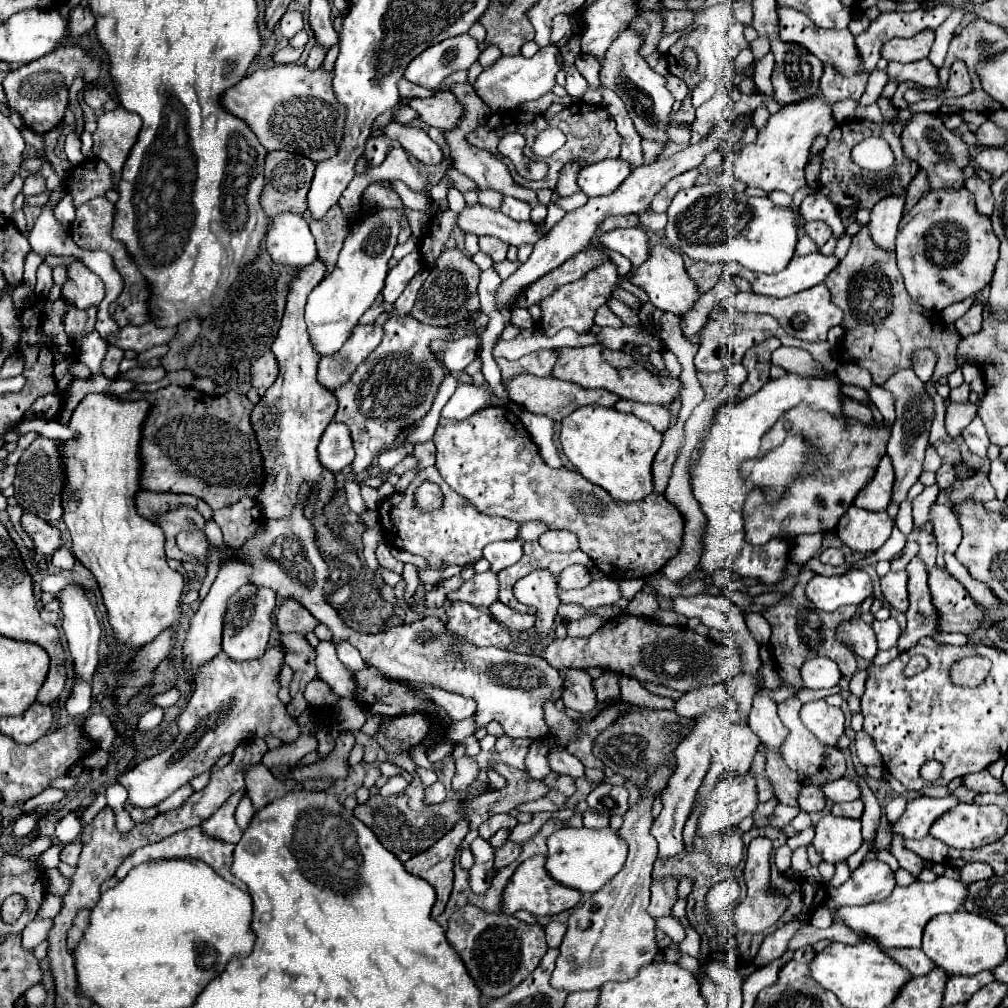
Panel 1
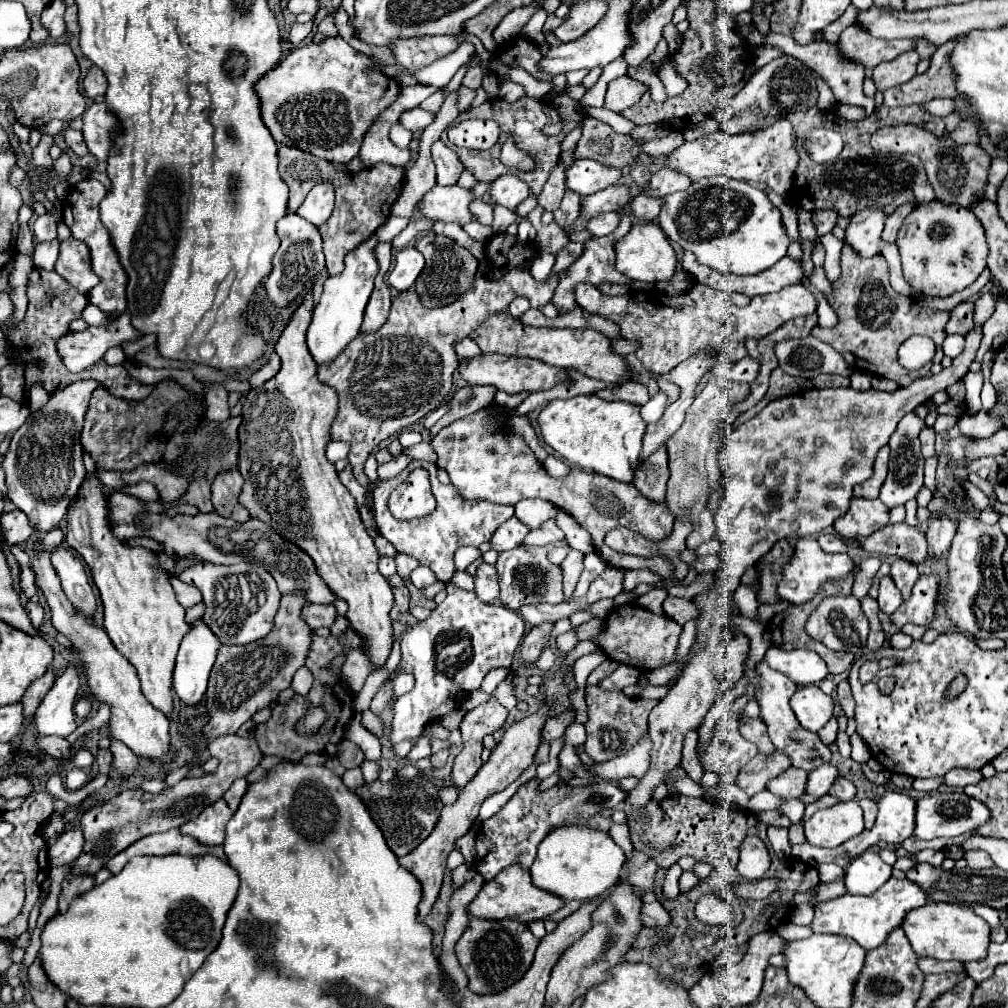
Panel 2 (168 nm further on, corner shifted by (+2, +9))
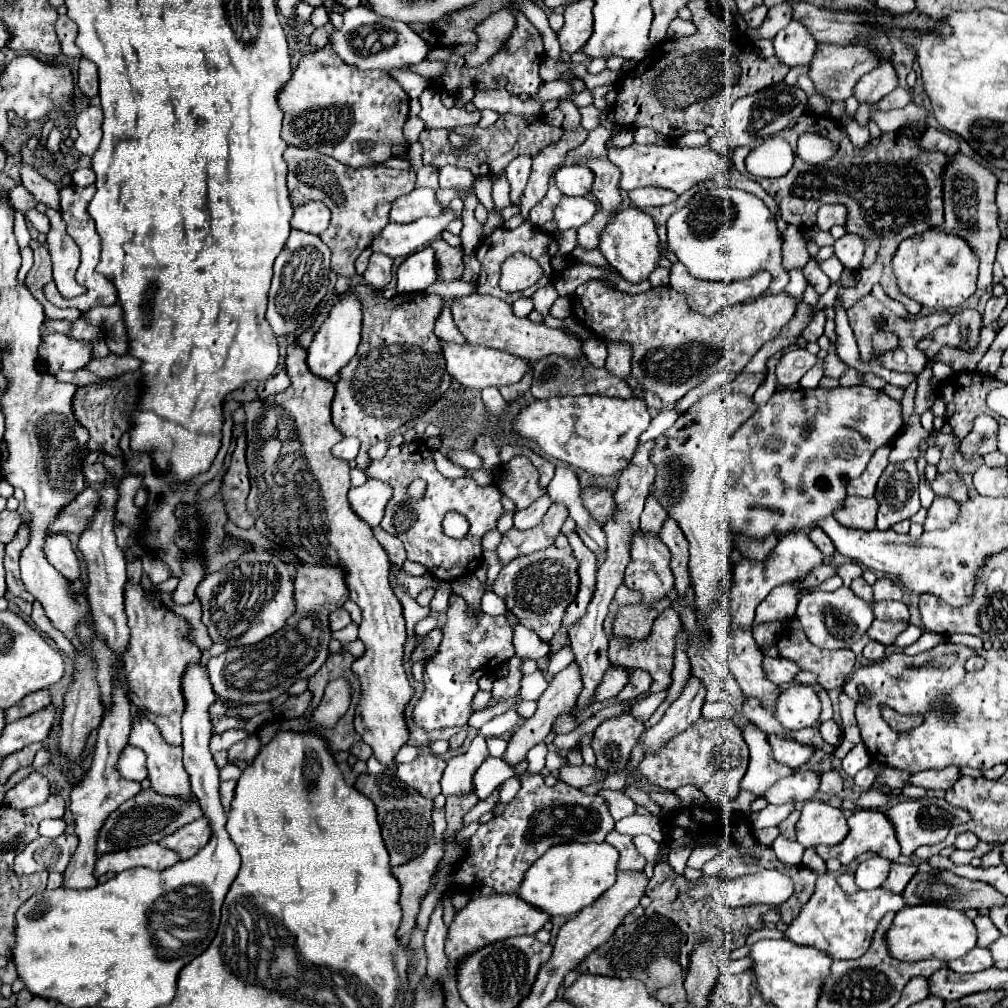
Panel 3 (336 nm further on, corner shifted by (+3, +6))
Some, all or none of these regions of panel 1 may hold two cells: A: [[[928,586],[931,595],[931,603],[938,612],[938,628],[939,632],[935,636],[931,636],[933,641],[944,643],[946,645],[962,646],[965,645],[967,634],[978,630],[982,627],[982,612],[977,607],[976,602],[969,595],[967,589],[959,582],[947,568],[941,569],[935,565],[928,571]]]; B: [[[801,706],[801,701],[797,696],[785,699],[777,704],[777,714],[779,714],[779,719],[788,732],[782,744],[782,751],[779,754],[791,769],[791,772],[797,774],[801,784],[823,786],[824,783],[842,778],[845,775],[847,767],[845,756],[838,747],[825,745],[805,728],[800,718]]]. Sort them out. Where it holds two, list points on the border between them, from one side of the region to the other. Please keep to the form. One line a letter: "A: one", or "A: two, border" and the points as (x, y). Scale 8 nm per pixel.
A: two, border (939, 630), (953, 632), (966, 634)
B: one

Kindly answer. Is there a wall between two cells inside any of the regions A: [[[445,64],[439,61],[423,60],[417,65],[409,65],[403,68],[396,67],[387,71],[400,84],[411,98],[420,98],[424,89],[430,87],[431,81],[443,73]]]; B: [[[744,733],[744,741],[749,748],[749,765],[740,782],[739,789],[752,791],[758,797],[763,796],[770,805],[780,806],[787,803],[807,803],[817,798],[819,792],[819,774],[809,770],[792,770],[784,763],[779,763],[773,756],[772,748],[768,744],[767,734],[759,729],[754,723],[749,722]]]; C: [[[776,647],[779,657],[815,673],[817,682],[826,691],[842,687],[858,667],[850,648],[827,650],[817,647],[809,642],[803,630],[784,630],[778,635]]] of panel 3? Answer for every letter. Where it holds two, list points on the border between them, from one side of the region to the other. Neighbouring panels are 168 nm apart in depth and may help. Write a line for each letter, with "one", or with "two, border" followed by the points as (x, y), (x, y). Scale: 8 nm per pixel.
A: two, border (402, 69), (416, 72), (424, 78), (430, 79)
B: two, border (795, 770), (787, 776), (778, 778), (763, 795)
C: one

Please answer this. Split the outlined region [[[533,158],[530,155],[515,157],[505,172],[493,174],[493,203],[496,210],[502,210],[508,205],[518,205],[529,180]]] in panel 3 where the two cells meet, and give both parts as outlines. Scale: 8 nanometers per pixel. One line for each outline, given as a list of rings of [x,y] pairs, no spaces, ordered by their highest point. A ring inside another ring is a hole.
[[[525,154],[515,157],[506,167],[505,173],[510,183],[510,199],[513,205],[518,205],[522,198],[529,180],[532,163],[533,158]]]
[[[505,172],[493,174],[493,176],[494,176],[494,183],[493,183],[493,190],[491,193],[493,203],[495,205],[496,210],[502,210],[503,207],[508,207],[508,205],[511,205],[510,183],[508,182]]]

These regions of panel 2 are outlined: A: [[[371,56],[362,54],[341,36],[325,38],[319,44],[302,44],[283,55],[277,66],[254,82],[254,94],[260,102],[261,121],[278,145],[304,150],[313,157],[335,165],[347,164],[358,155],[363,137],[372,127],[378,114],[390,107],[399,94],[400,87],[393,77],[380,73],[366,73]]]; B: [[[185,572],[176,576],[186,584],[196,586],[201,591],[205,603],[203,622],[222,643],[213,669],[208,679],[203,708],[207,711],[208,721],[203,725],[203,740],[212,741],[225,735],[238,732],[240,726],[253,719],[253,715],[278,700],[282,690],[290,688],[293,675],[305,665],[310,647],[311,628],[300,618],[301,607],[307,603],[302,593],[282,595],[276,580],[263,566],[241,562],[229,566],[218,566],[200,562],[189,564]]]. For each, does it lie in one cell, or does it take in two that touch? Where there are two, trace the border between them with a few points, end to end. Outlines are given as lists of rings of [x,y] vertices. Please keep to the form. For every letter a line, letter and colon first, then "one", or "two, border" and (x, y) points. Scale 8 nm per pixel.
A: one
B: two, border (282, 595), (273, 618), (273, 626), (263, 637), (243, 644), (222, 645)

